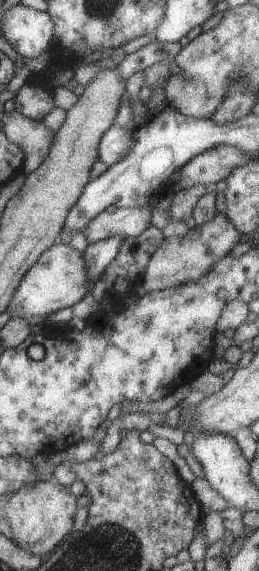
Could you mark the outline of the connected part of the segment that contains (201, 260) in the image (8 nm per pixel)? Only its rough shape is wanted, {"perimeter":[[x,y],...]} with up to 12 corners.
{"perimeter":[[217,212],[164,238],[142,287],[193,282],[243,237]]}

